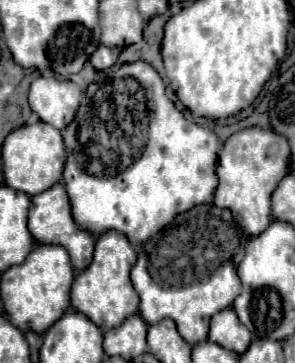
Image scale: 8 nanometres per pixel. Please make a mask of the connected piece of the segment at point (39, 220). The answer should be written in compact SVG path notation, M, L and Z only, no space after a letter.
M54 184L54 186L48 188L46 192L32 196L32 206L30 206L30 212L28 212L28 230L30 230L30 234L34 236L36 242L42 242L42 244L60 244L60 246L64 246L64 248L68 250L68 254L70 254L72 266L74 266L78 272L82 272L84 268L88 268L88 264L92 262L94 238L92 238L92 234L88 234L86 230L78 228L76 222L72 220L70 200L68 200L68 194L66 194L66 190L64 190L62 184Z

